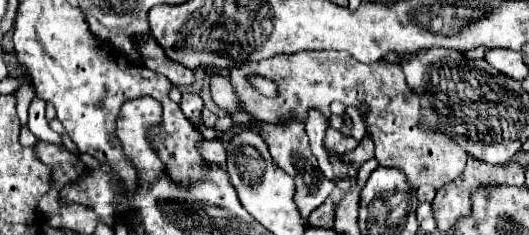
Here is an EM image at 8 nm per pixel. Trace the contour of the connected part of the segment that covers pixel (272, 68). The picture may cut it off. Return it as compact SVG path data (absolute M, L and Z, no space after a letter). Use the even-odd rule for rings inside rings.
M303 51L297 52L295 55L277 55L259 63L247 63L247 65L239 65L231 69L231 85L235 89L235 93L239 95L241 101L241 109L251 113L257 121L269 121L269 123L277 123L281 121L291 121L291 119L299 119L305 121L307 119L307 111L309 109L319 109L323 115L331 115L329 105L333 101L341 101L343 105L353 105L359 107L361 103L367 103L369 113L367 113L367 131L375 141L375 159L379 161L379 165L383 167L395 167L401 169L409 181L411 187L421 187L421 185L433 185L433 187L443 187L449 181L453 181L455 177L459 177L465 169L467 163L467 153L455 145L455 141L451 141L447 135L439 133L439 131L431 131L425 133L421 131L417 125L421 113L419 113L419 97L407 87L405 83L405 75L401 71L401 67L397 63L387 63L387 61L375 61L371 65L359 63L355 61L346 51ZM249 75L261 75L271 79L277 85L277 95L275 97L265 97L261 95L251 83L249 83Z

